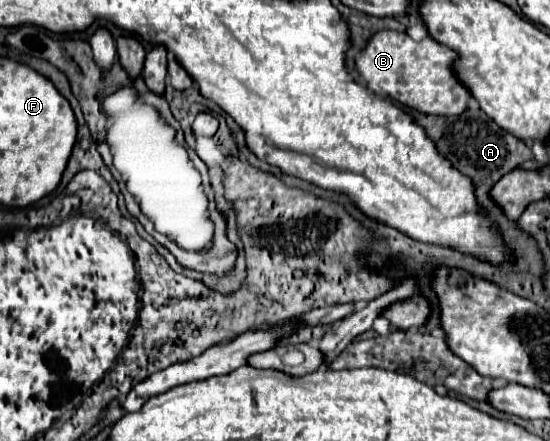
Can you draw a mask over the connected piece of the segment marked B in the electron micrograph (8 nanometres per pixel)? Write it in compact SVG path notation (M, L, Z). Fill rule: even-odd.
M383 30L377 32L369 40L367 48L357 56L357 70L369 84L377 84L381 92L389 94L409 108L425 114L457 116L467 110L473 96L471 90L467 90L467 86L457 78L453 70L455 60L459 60L459 54L435 42L433 38L423 38L421 42L415 42L403 32Z

